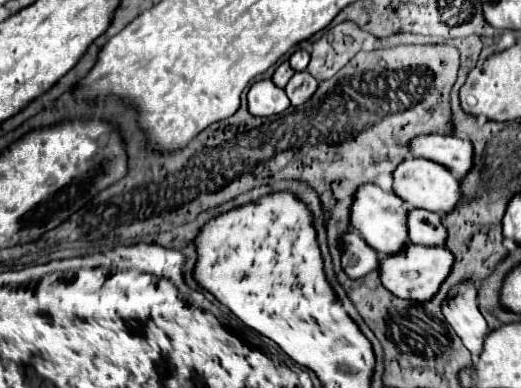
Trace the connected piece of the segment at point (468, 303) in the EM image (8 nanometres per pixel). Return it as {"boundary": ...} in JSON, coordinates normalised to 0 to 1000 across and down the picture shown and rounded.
{"boundary":[[[893,727],[869,742],[869,763],[850,778],[850,814],[889,876],[893,897],[908,912],[908,923],[923,918],[927,876],[939,856],[931,820],[916,794],[916,747],[908,732]]]}

